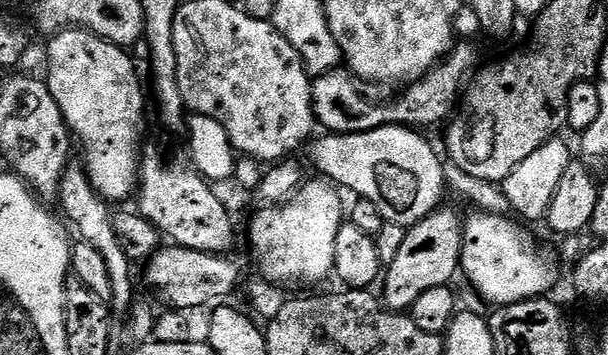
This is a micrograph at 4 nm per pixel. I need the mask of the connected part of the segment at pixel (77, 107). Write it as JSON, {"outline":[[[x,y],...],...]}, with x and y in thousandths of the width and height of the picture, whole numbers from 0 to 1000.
{"outline":[[[115,79],[99,85],[97,93],[86,99],[79,110],[81,118],[81,220],[77,217],[77,239],[84,270],[90,270],[90,293],[97,293],[97,315],[107,330],[107,344],[113,352],[113,375],[122,392],[127,389],[140,408],[140,448],[137,465],[141,485],[146,487],[146,504],[156,532],[173,555],[173,566],[181,575],[199,569],[204,558],[212,558],[227,544],[229,504],[232,496],[232,448],[235,442],[235,420],[232,423],[232,386],[238,377],[238,265],[232,256],[232,220],[225,211],[225,186],[212,166],[214,144],[211,138],[183,124],[176,113],[169,113],[163,101],[156,101],[146,85],[130,85]]]}

